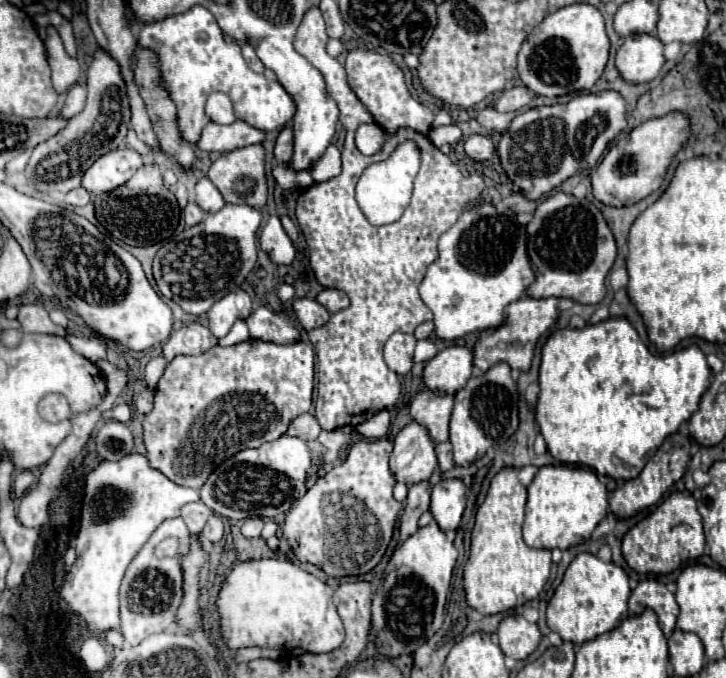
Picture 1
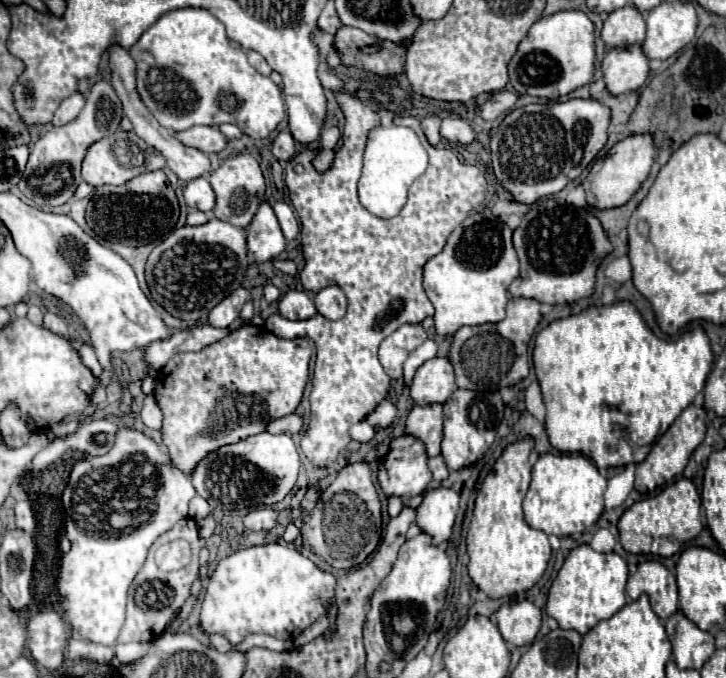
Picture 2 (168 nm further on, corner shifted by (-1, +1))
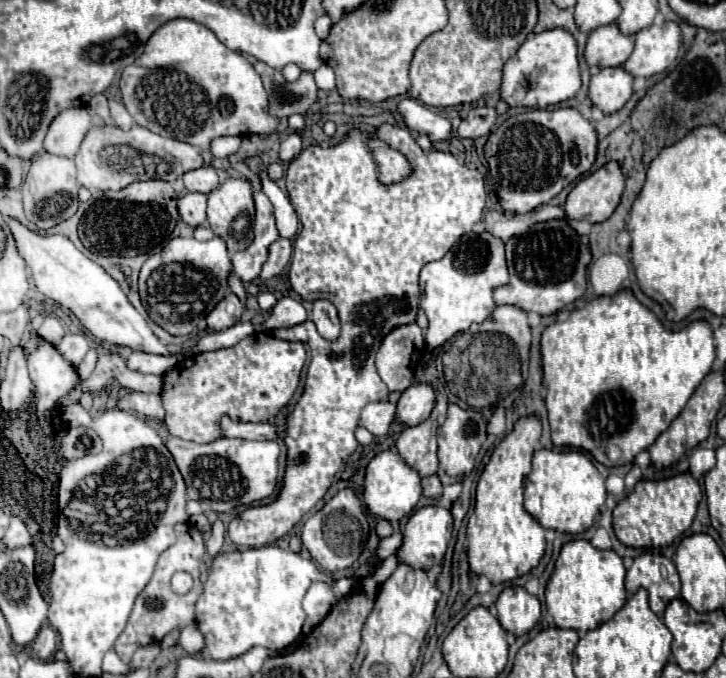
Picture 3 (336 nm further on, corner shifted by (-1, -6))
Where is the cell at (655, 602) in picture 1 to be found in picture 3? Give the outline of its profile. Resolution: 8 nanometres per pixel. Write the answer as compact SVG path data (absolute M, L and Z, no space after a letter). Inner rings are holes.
M643 551L641 555L637 555L633 559L633 565L627 569L625 575L625 589L629 595L633 595L639 587L645 587L649 593L649 605L657 615L663 615L665 607L679 595L681 583L679 583L679 575L677 569L673 565L671 559L667 559L665 555L661 555L659 551Z

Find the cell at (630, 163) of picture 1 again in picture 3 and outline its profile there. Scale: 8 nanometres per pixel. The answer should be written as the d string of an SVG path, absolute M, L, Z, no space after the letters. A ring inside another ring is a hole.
M609 161L593 175L581 179L563 205L567 219L587 219L589 223L603 223L611 217L621 201L625 189L625 175L621 165Z

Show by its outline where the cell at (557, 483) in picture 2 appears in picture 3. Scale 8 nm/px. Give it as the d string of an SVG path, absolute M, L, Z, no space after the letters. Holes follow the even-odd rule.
M539 449L533 455L533 469L525 483L525 509L545 527L561 533L583 533L587 531L599 509L605 505L605 477L597 471L593 461L577 449L557 451Z

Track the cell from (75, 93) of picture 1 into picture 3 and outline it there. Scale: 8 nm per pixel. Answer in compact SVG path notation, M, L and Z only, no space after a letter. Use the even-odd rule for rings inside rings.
M71 107L59 113L45 137L45 151L51 155L73 157L79 151L79 145L85 133L91 129L93 117L85 107Z

